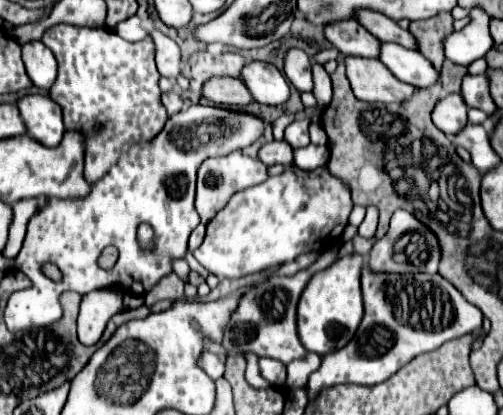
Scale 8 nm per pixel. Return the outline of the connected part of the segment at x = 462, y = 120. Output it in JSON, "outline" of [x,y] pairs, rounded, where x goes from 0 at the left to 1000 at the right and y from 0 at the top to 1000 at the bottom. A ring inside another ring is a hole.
{"outline":[[[887,229],[863,258],[859,292],[887,325],[907,325],[930,301],[930,253],[915,229]]]}

